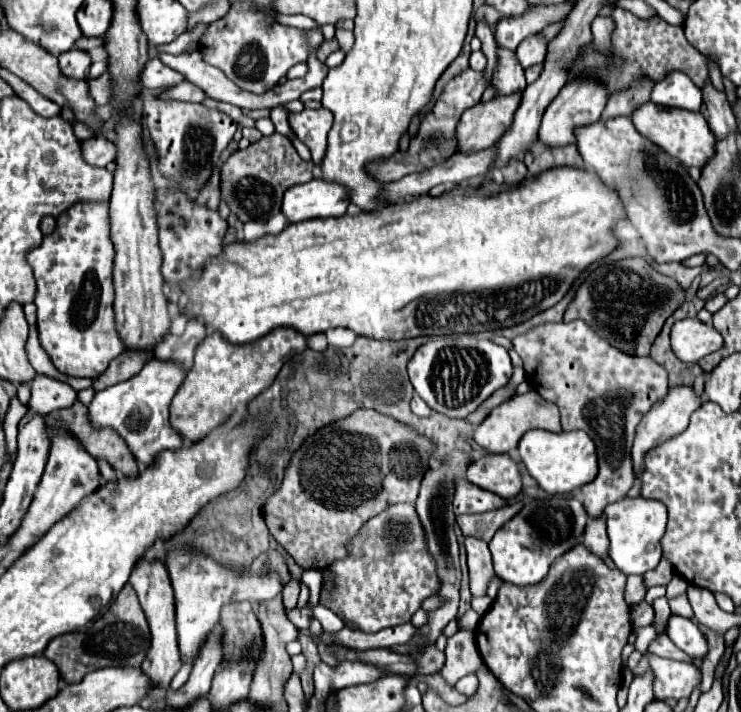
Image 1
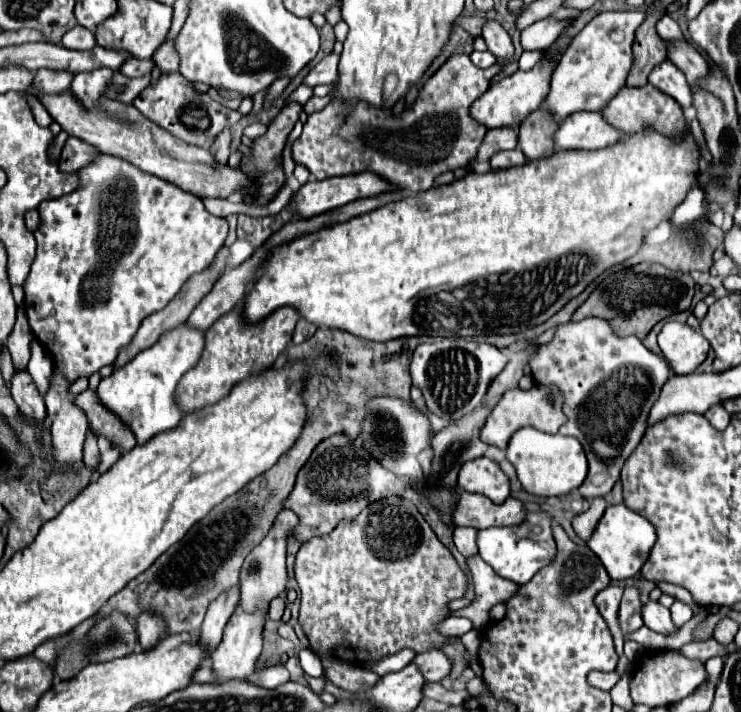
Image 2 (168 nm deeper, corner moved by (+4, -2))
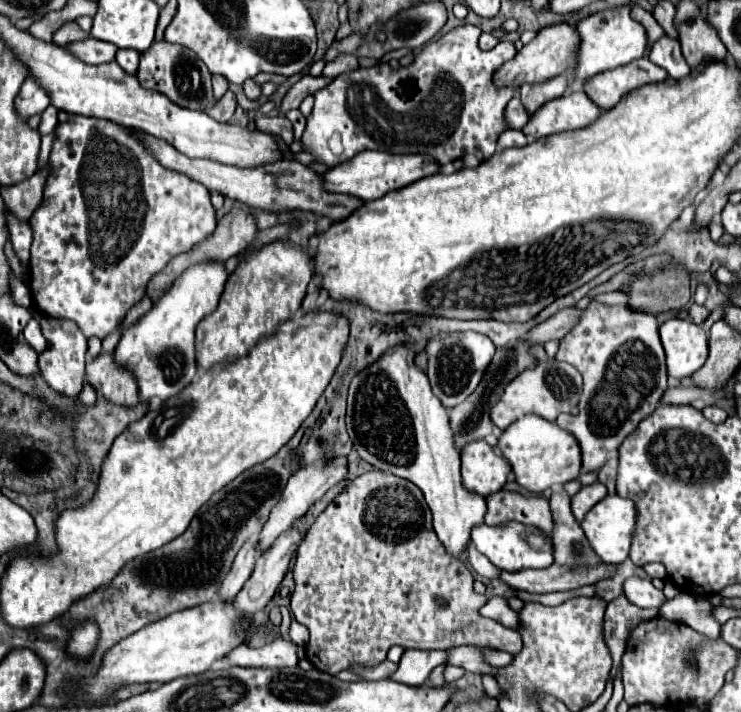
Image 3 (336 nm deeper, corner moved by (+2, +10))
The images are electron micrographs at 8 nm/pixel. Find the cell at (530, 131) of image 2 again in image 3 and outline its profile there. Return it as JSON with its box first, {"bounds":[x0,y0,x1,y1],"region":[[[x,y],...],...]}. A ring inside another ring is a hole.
{"bounds":[519,76,567,114],"region":[[[553,76],[553,80],[545,80],[545,84],[523,84],[519,92],[527,112],[533,114],[545,102],[563,96],[567,92],[567,80],[565,76]]]}

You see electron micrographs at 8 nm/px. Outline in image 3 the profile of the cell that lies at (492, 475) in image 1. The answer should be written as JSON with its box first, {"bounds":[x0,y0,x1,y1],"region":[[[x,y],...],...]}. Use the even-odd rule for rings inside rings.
{"bounds":[461,440,511,496],"region":[[[485,440],[461,448],[461,482],[463,488],[489,496],[505,486],[511,472],[509,462],[497,454]]]}

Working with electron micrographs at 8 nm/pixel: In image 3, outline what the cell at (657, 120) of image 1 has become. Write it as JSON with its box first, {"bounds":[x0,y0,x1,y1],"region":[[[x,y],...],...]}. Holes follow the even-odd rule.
{"bounds":[583,58,667,110],"region":[[[639,58],[623,68],[599,72],[597,78],[587,80],[583,84],[585,86],[583,90],[601,110],[609,110],[631,90],[645,84],[663,82],[665,78],[667,78],[665,70],[661,70],[657,64],[653,64],[647,58]]]}

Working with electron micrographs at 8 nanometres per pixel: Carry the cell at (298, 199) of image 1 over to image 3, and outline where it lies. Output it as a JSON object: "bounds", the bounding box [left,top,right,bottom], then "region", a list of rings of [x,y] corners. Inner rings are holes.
{"bounds":[323,150,441,200],"region":[[[365,150],[357,154],[353,160],[339,164],[331,168],[329,172],[323,174],[325,178],[325,188],[329,192],[341,192],[341,194],[351,194],[361,200],[377,200],[391,190],[405,188],[425,176],[437,174],[441,166],[433,160],[433,156],[417,154],[417,156],[391,156],[389,152],[375,152],[375,150]]]}

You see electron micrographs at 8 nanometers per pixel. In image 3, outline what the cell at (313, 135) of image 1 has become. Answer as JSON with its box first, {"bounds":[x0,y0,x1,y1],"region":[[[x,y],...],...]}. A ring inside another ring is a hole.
{"bounds":[303,24,519,166],"region":[[[463,24],[447,32],[435,42],[423,46],[409,66],[391,68],[389,64],[377,64],[371,68],[357,68],[353,72],[339,74],[329,86],[321,88],[315,96],[315,106],[307,118],[303,132],[305,150],[315,156],[317,162],[337,166],[351,160],[363,150],[381,150],[389,154],[429,154],[441,166],[473,154],[479,160],[487,160],[495,154],[497,138],[507,130],[505,106],[519,88],[497,88],[493,84],[493,72],[511,60],[517,50],[511,42],[499,42],[493,50],[481,50],[477,46],[481,28]]]}

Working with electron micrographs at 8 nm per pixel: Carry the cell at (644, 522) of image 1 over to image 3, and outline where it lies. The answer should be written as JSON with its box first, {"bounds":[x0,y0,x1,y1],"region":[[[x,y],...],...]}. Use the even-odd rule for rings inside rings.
{"bounds":[581,496,635,564],"region":[[[605,496],[601,502],[597,502],[581,522],[581,528],[593,548],[593,552],[599,556],[605,564],[621,564],[629,556],[631,536],[635,530],[635,504],[631,500],[625,500],[621,496]]]}

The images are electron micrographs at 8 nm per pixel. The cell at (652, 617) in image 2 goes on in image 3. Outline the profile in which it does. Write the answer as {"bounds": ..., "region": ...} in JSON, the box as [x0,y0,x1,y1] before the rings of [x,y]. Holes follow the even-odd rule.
{"bounds":[623,576,665,608],"region":[[[631,576],[623,582],[623,594],[631,604],[637,604],[639,608],[659,608],[665,602],[665,596],[661,590],[657,590],[651,580]]]}

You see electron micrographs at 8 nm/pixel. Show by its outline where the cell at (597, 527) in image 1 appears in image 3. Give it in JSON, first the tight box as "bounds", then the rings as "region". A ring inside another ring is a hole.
{"bounds":[571,482,607,522],"region":[[[593,482],[589,486],[583,486],[573,498],[571,498],[571,510],[573,510],[573,516],[581,522],[585,518],[585,514],[601,500],[605,498],[607,494],[607,488],[601,484],[601,482]]]}

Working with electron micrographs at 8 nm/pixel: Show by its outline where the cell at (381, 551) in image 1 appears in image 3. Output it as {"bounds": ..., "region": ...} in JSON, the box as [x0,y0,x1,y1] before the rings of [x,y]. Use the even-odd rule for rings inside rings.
{"bounds":[291,470,521,674],"region":[[[371,470],[365,472],[357,478],[353,478],[341,494],[335,496],[335,500],[319,514],[319,518],[313,522],[313,526],[309,528],[307,536],[303,538],[299,550],[297,550],[297,560],[295,560],[295,568],[293,568],[293,578],[295,578],[295,590],[291,592],[291,612],[295,616],[295,620],[303,626],[309,628],[309,642],[305,646],[305,658],[321,672],[327,674],[339,674],[341,670],[353,668],[353,666],[377,666],[387,658],[387,650],[391,646],[401,646],[401,648],[419,648],[419,650],[449,650],[455,646],[463,646],[463,644],[481,644],[481,646],[493,646],[497,650],[505,650],[509,654],[517,654],[521,650],[521,636],[517,636],[515,630],[509,630],[501,624],[497,624],[495,620],[483,618],[479,614],[479,608],[487,602],[487,598],[483,594],[475,594],[473,590],[473,576],[469,572],[469,568],[459,562],[457,558],[449,556],[443,548],[441,542],[437,542],[437,536],[433,532],[431,526],[431,512],[429,506],[425,504],[423,492],[409,480],[403,480],[399,476],[393,474],[385,474],[381,470]]]}

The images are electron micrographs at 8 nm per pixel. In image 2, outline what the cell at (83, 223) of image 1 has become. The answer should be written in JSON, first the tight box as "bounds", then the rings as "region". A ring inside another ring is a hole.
{"bounds":[23,154,229,382],"region":[[[101,154],[77,174],[81,178],[79,190],[59,200],[47,200],[37,208],[41,214],[41,224],[35,230],[37,256],[23,284],[29,326],[39,344],[51,352],[55,372],[67,382],[81,376],[89,378],[103,366],[111,366],[119,348],[137,332],[141,320],[163,310],[193,274],[213,264],[229,230],[227,220],[209,214],[201,198],[141,172],[117,156]]]}

